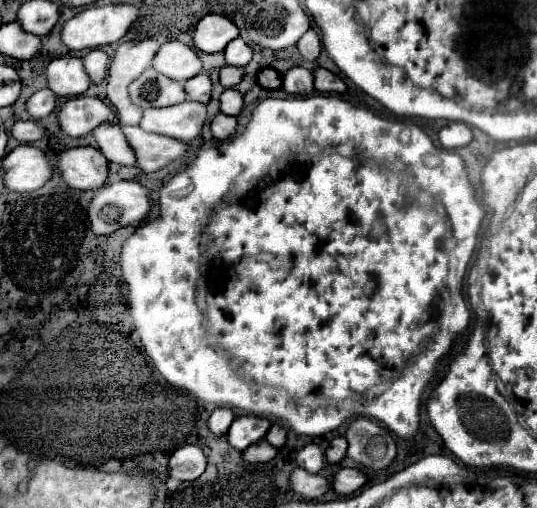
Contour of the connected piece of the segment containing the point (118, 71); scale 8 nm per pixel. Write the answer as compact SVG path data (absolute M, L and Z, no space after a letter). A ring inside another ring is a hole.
M142 39L142 41L126 41L122 43L108 67L108 99L116 105L118 117L122 125L138 125L142 117L142 109L132 105L128 97L128 85L142 75L144 69L152 65L152 59L158 51L158 41Z

